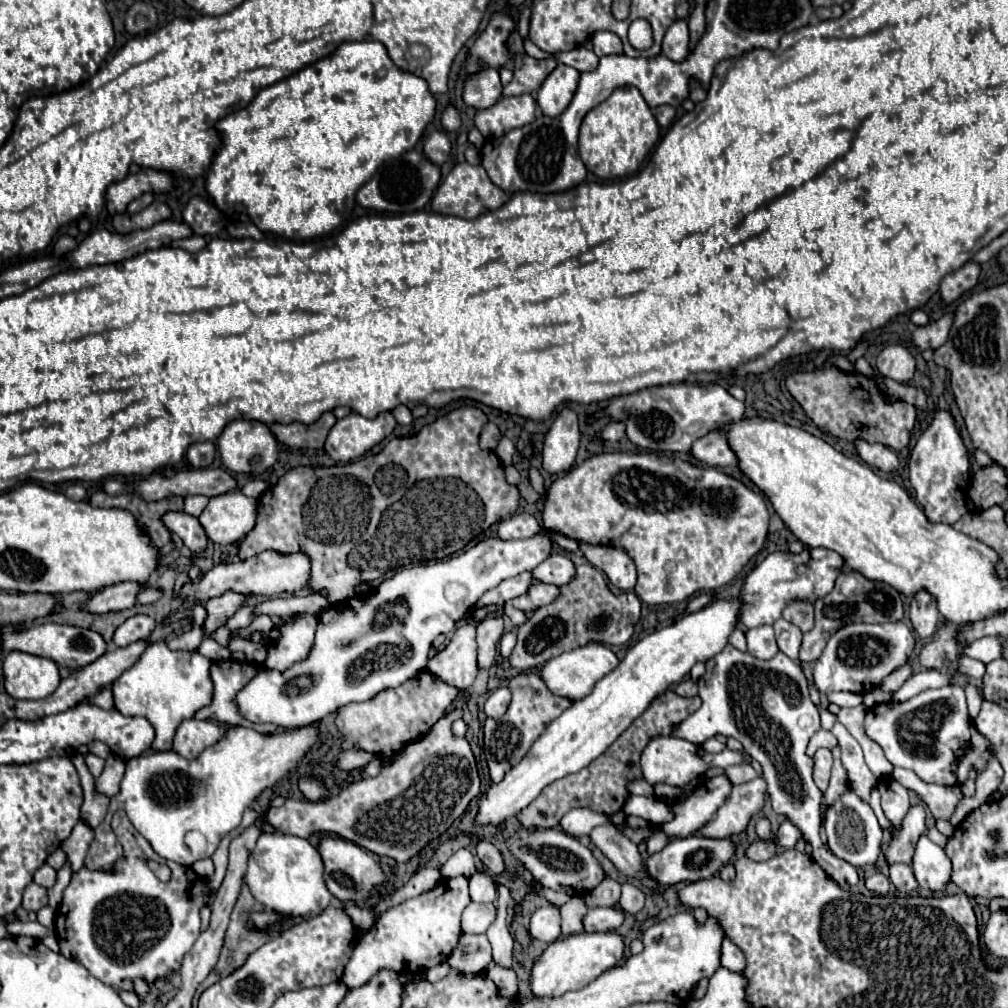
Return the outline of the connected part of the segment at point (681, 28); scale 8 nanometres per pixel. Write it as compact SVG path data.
M676 21L664 35L662 55L680 63L688 55L688 25L686 21Z

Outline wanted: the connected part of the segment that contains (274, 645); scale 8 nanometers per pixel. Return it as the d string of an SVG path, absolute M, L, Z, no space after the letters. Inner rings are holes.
M298 615L290 625L282 625L282 637L268 645L268 657L264 667L268 669L290 669L294 663L304 661L312 651L318 619L312 615Z

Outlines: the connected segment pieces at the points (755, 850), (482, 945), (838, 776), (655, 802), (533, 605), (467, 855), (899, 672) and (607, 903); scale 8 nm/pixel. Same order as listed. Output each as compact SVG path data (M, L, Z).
M766 839L766 841L756 841L748 847L746 855L752 859L752 861L766 861L770 857L776 855L776 843L774 839Z
M484 935L460 937L446 963L458 973L482 973L492 963L492 949L488 939Z
M836 745L832 749L834 753L834 767L832 767L832 777L830 777L830 787L824 795L824 801L826 801L826 806L832 805L832 801L836 801L840 797L840 793L846 793L850 789L848 785L848 773L840 761L840 747Z
M630 795L624 803L622 809L626 815L638 815L642 819L646 819L652 825L660 825L672 819L672 811L670 811L670 803L662 801L658 797L640 797L640 795Z
M534 581L532 587L528 589L528 593L514 597L512 601L506 601L506 603L524 613L532 613L532 611L556 601L558 595L560 595L560 589L556 585L544 585L542 581Z
M460 847L460 849L440 867L440 873L442 873L444 879L448 879L448 877L458 877L458 875L472 877L472 875L476 873L476 865L474 865L474 859L472 859L470 849Z
M904 665L904 669L896 669L896 673L890 673L890 675L882 681L880 689L884 689L884 691L896 691L912 673L914 673L914 671L912 671L908 665Z
M606 877L598 887L584 895L588 907L612 907L620 899L620 883Z

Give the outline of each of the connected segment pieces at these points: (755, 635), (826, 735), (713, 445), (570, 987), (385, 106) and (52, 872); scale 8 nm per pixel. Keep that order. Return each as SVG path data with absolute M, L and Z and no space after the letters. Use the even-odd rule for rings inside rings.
M758 625L754 629L748 629L746 639L748 639L748 653L758 659L770 659L778 653L772 625Z
M820 729L820 731L816 731L814 735L812 735L812 741L808 741L808 749L806 749L806 753L812 757L814 753L816 753L816 749L818 747L834 747L836 745L836 737L830 733L830 731L824 731L824 729Z
M708 433L692 443L690 449L692 457L696 457L700 463L710 465L710 467L730 467L736 465L736 455L726 443L724 433Z
M578 933L550 943L538 959L534 959L530 973L530 991L534 997L560 997L568 991L578 991L594 981L600 973L618 965L624 955L624 941L618 933Z
M364 41L364 43L344 43L344 45L338 45L338 49L316 61L314 65L308 65L304 67L302 71L294 73L292 77L272 85L272 87L266 87L262 89L254 101L228 115L226 119L222 119L216 129L222 133L222 149L208 173L208 179L206 179L206 191L208 195L212 197L212 201L216 203L216 207L224 213L244 213L248 215L248 219L260 229L260 231L270 231L270 233L276 233L284 239L312 239L312 237L320 237L320 235L328 235L332 233L336 227L340 227L340 223L344 223L344 219L352 213L354 209L354 203L356 203L356 191L376 173L376 169L388 161L388 159L394 159L394 157L400 157L402 153L414 149L414 145L420 141L426 125L432 121L436 113L436 99L434 95L430 93L428 89L428 83L422 79L422 77L416 77L414 73L408 73L408 71L402 71L394 65L394 61L388 57L388 51L384 49L382 43L376 43L376 41Z
M42 865L36 873L34 873L34 883L50 889L56 883L56 869L52 869L50 865Z

